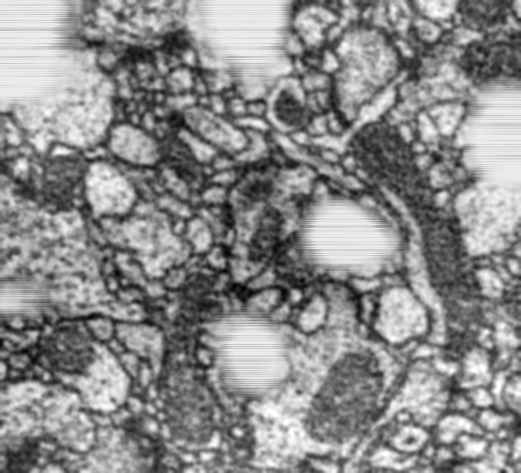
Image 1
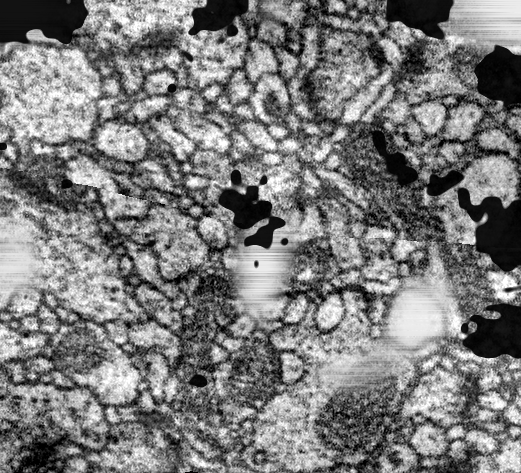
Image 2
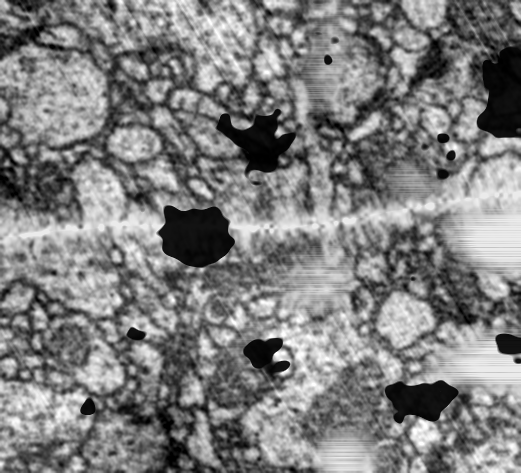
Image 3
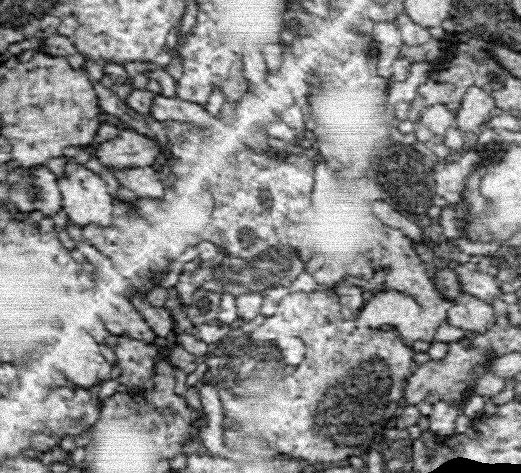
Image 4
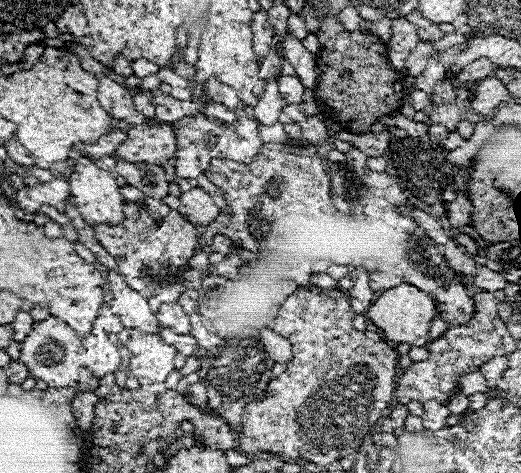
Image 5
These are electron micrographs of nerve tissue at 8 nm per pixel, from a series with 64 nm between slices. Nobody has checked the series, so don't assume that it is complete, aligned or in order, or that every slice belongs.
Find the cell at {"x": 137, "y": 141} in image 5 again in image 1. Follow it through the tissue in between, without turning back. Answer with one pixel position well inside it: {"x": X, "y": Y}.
{"x": 126, "y": 142}

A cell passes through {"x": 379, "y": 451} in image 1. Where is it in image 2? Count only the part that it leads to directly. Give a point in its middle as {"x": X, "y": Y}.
{"x": 392, "y": 461}

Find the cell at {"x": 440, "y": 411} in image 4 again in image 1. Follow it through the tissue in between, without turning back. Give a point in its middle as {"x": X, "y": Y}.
{"x": 410, "y": 439}

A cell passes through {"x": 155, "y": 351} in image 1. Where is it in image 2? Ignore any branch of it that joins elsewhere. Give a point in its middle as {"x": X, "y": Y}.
{"x": 148, "y": 336}

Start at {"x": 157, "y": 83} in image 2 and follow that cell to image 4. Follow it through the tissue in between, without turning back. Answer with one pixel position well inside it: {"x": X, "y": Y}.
{"x": 141, "y": 100}

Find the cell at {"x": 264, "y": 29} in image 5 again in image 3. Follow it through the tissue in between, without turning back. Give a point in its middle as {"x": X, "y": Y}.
{"x": 268, "y": 64}

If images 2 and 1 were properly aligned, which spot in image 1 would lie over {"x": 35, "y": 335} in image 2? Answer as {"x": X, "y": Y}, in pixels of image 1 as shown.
{"x": 20, "y": 333}

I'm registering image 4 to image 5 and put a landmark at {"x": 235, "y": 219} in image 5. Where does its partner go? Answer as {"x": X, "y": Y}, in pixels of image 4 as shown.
{"x": 222, "y": 226}

